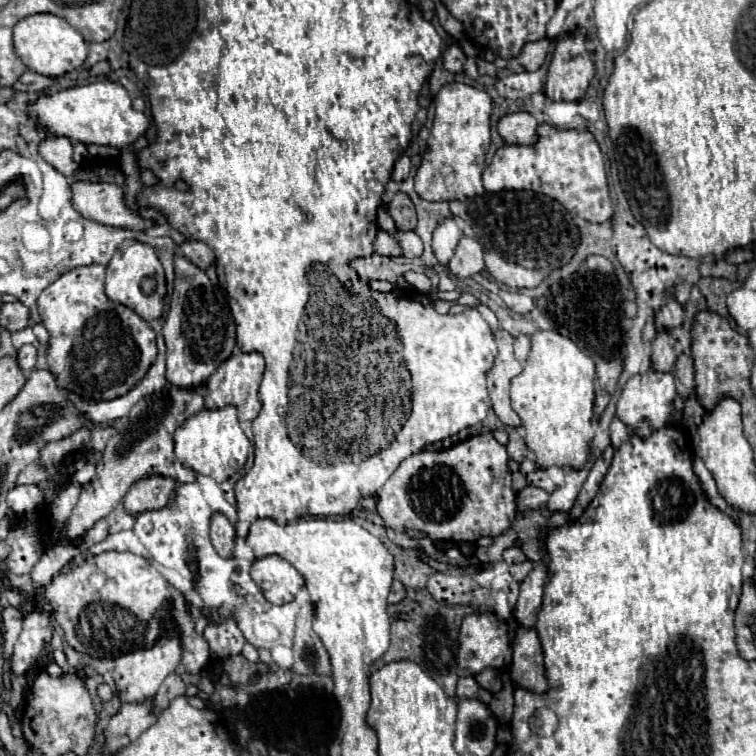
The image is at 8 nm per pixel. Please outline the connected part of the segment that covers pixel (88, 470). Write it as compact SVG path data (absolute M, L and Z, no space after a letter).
M87 462L85 466L76 472L74 476L72 476L72 482L78 482L83 485L88 482L95 476L96 474L96 466L91 462Z

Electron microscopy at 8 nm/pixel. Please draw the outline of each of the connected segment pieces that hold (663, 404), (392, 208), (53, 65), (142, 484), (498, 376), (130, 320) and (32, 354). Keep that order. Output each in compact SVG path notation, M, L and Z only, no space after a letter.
M650 368L646 372L646 380L640 374L636 374L624 384L618 404L616 404L616 416L626 426L630 426L630 430L636 432L638 436L648 436L652 430L666 426L668 416L672 412L674 396L676 396L676 386L674 386L672 372L658 372L658 370Z
M398 192L392 198L392 202L388 204L388 214L396 220L398 232L410 232L416 228L416 208L404 192Z
M32 14L22 18L14 26L14 50L20 56L20 60L28 66L28 70L52 78L82 66L88 56L88 44L82 38L82 34L64 18L54 14Z
M152 474L134 482L128 494L124 496L126 512L136 516L138 512L144 512L144 510L164 508L170 502L170 494L174 492L176 486L178 482L174 478L168 478L162 474Z
M498 330L494 336L498 344L498 356L496 356L494 368L488 372L488 394L492 400L492 408L496 416L500 418L500 422L504 426L518 428L522 422L510 406L508 390L510 390L510 380L522 372L522 364L512 354L514 338L504 330Z
M90 264L86 268L74 268L60 276L42 296L38 298L38 312L42 316L42 324L50 332L50 348L48 348L48 364L56 374L60 386L74 390L82 396L96 400L110 400L126 394L136 382L140 382L156 360L156 334L134 310L112 302L104 294L104 278L106 268L100 264Z
M26 344L18 350L18 364L20 364L20 368L24 370L26 376L34 370L34 366L36 366L36 348L32 344Z

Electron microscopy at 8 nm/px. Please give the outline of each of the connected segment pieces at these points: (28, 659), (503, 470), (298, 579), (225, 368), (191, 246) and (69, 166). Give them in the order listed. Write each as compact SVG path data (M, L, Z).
M32 612L24 618L24 628L12 656L12 670L16 674L26 674L28 670L32 670L42 656L46 644L52 638L48 620L50 616L46 612Z
M492 432L472 436L448 450L440 452L418 452L406 458L388 482L378 492L378 514L384 526L408 532L414 538L428 536L430 540L454 540L454 542L476 542L482 536L500 536L506 532L516 518L516 494L512 490L512 474L508 468L506 446L498 444Z
M280 556L256 558L252 564L252 580L262 590L264 598L272 604L292 602L296 592L304 586L302 574Z
M260 352L232 354L226 362L222 362L218 366L218 370L206 382L206 408L222 408L222 406L234 404L238 408L240 422L254 420L262 408L262 404L258 400L258 388L262 382L264 368L266 368L266 362Z
M196 240L184 242L184 244L180 246L180 250L182 250L182 254L184 254L190 262L194 262L194 264L196 264L198 268L202 268L202 270L206 270L208 266L212 266L212 264L216 262L214 252L212 252L204 242L196 242Z
M46 136L46 140L40 142L38 152L50 166L66 176L72 176L78 168L78 164L72 160L72 144L64 136Z

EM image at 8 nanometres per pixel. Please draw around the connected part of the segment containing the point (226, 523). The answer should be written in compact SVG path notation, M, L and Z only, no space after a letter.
M216 512L210 520L210 540L222 558L232 556L236 532L234 532L234 526L230 524L230 520L220 512Z

